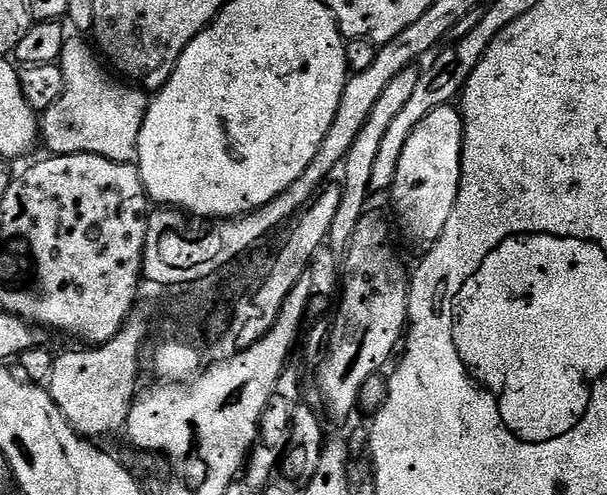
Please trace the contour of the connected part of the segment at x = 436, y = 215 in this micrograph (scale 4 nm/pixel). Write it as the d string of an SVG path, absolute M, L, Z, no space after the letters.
M453 104L432 111L418 124L416 131L408 135L408 143L404 143L404 155L400 155L400 167L396 167L396 179L392 196L394 196L394 213L398 216L398 225L402 233L410 241L421 247L435 245L444 231L444 223L452 216L452 207L456 203L456 195L460 187L462 174L462 115Z

